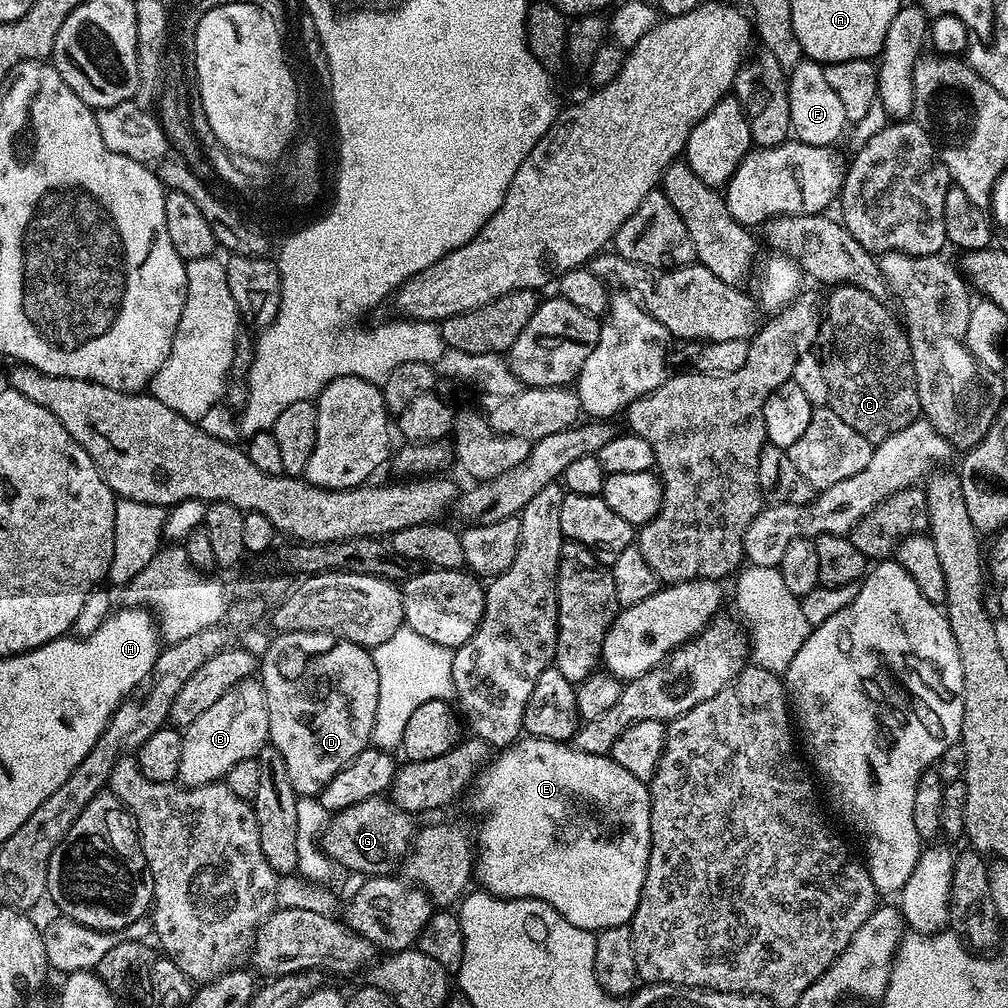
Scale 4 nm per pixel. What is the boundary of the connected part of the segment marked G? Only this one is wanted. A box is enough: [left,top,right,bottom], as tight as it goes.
[319,796,418,878]

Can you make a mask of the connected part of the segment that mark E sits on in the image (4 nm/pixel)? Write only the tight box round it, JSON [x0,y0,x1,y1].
[470,738,652,934]

